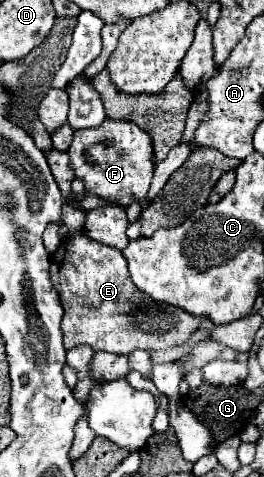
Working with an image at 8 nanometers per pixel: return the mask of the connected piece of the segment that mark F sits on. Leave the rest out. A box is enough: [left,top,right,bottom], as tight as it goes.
[68,118,156,208]

